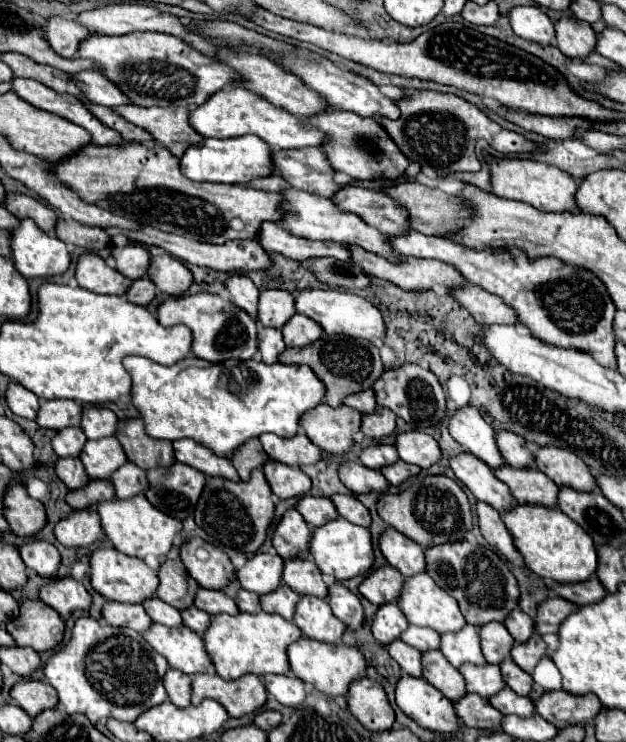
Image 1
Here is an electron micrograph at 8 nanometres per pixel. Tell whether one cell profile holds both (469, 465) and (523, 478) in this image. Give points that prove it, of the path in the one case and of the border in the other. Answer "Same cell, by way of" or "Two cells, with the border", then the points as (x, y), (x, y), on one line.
Two cells, with the border (493, 470), (494, 475), (508, 485), (509, 492), (512, 494), (513, 500), (517, 501), (517, 504)

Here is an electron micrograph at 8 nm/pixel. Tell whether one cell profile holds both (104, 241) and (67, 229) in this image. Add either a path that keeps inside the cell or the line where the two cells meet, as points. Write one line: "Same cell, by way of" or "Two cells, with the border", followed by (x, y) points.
Same cell, by way of (86, 234)

